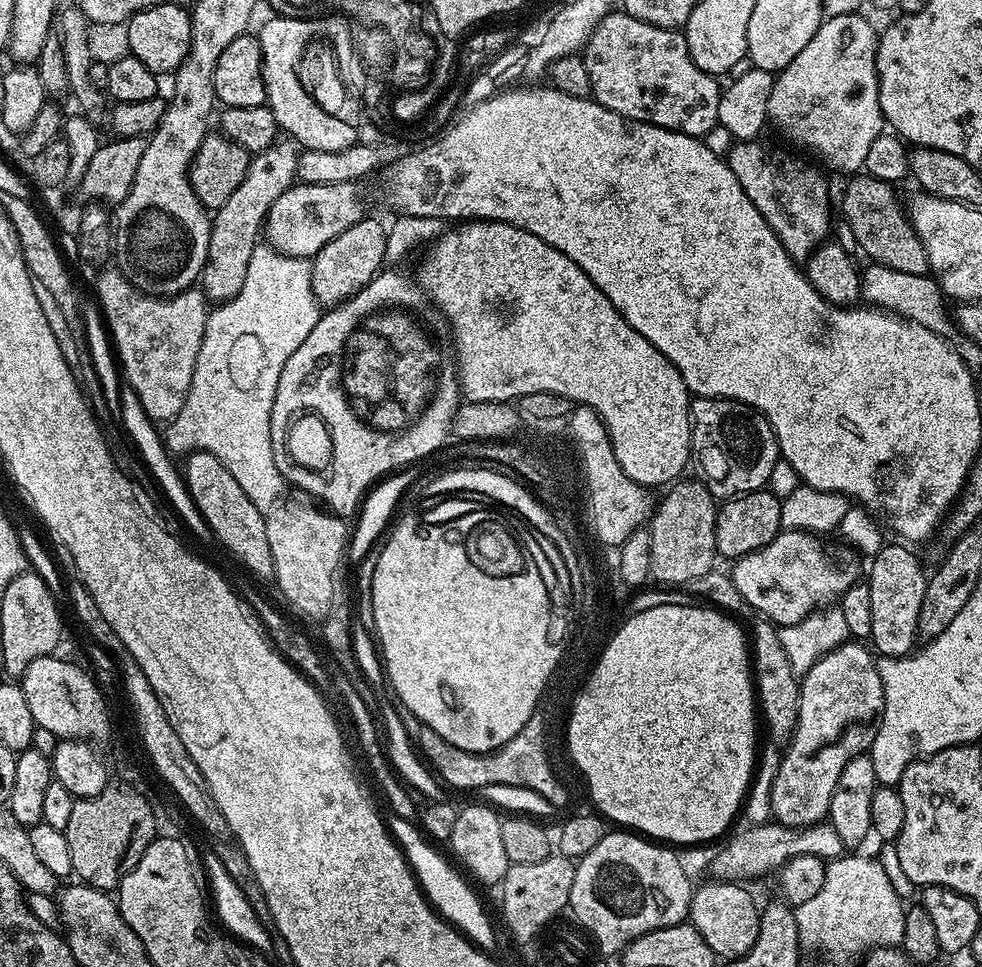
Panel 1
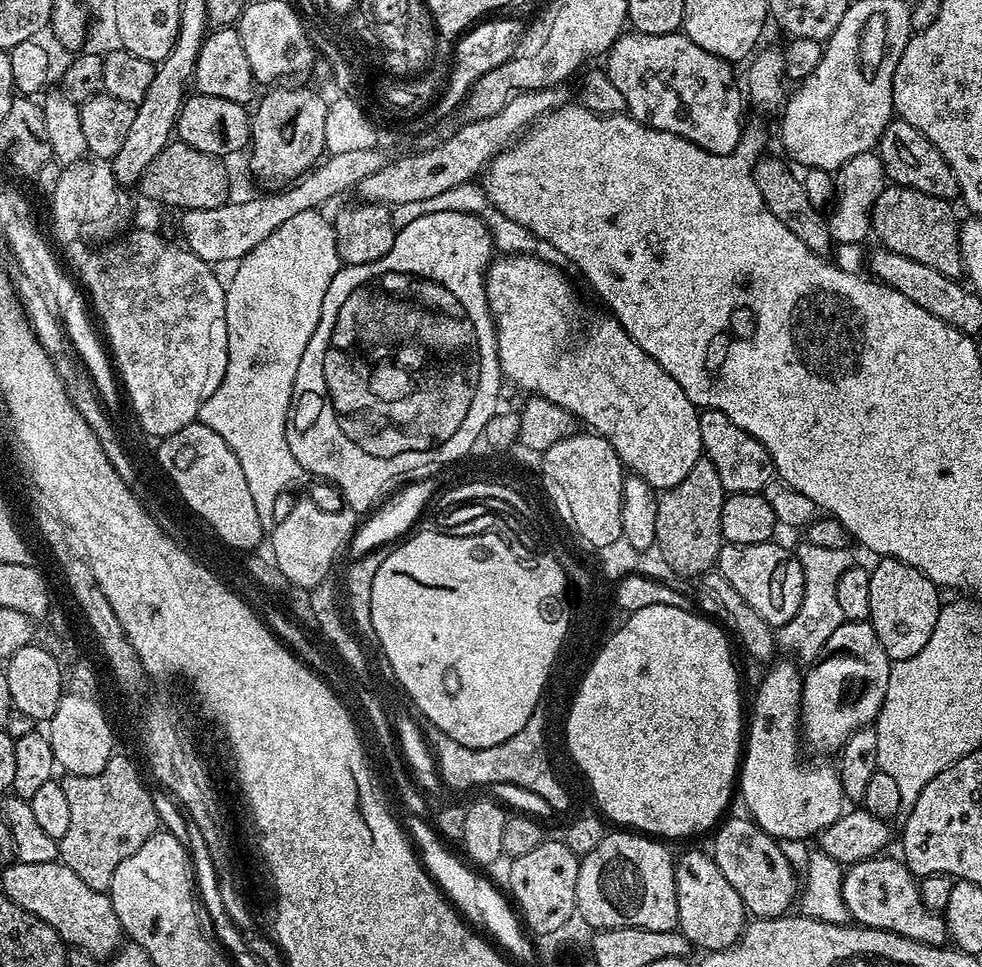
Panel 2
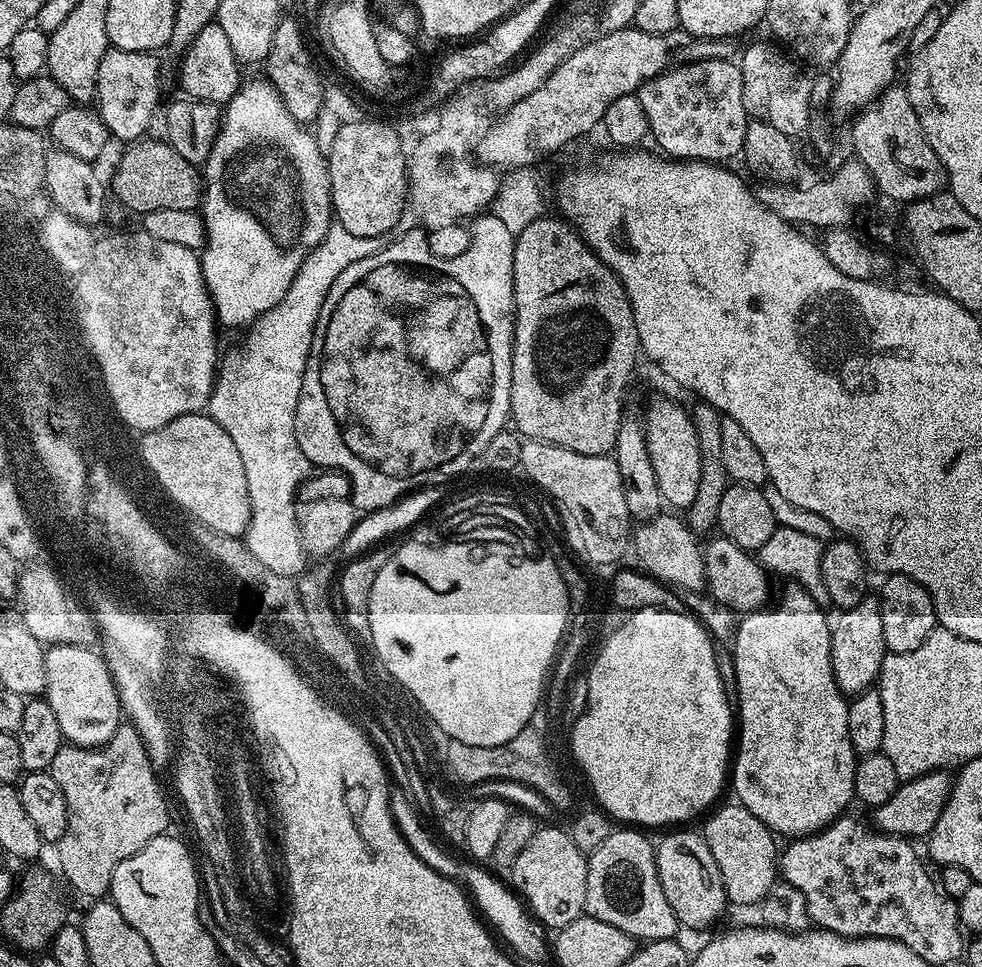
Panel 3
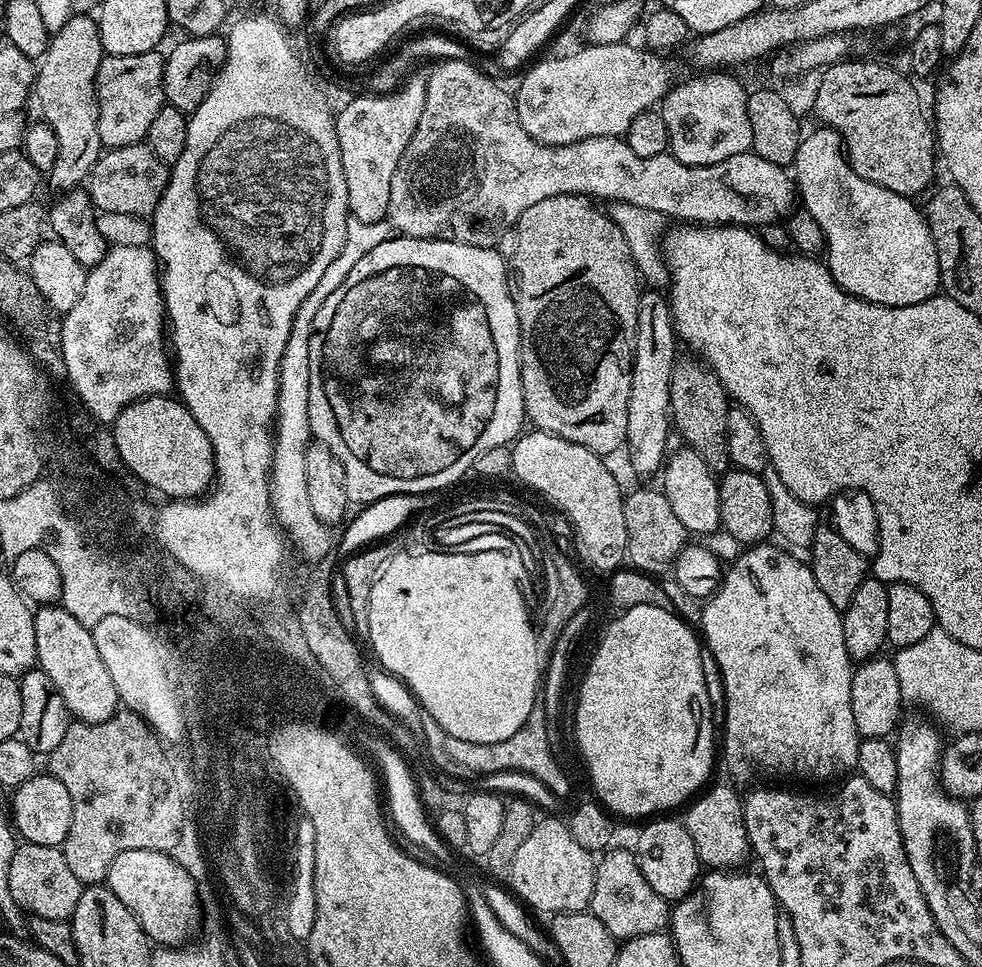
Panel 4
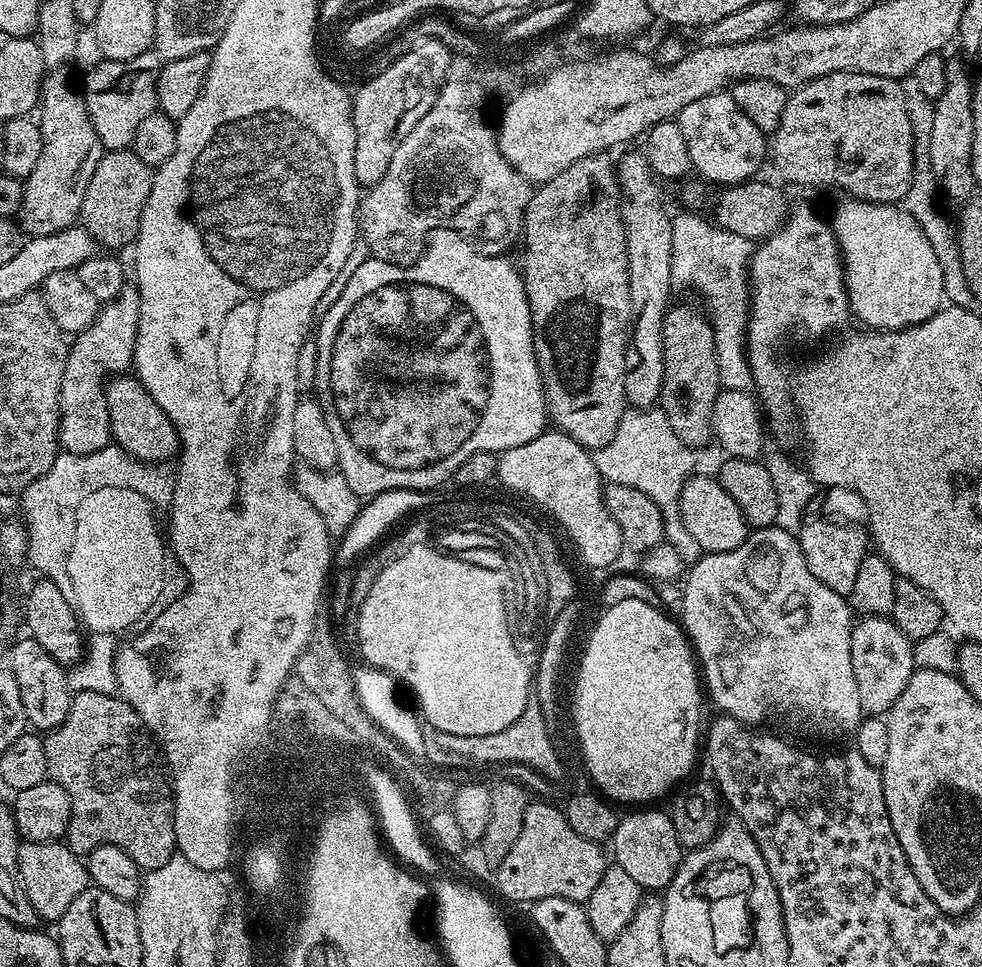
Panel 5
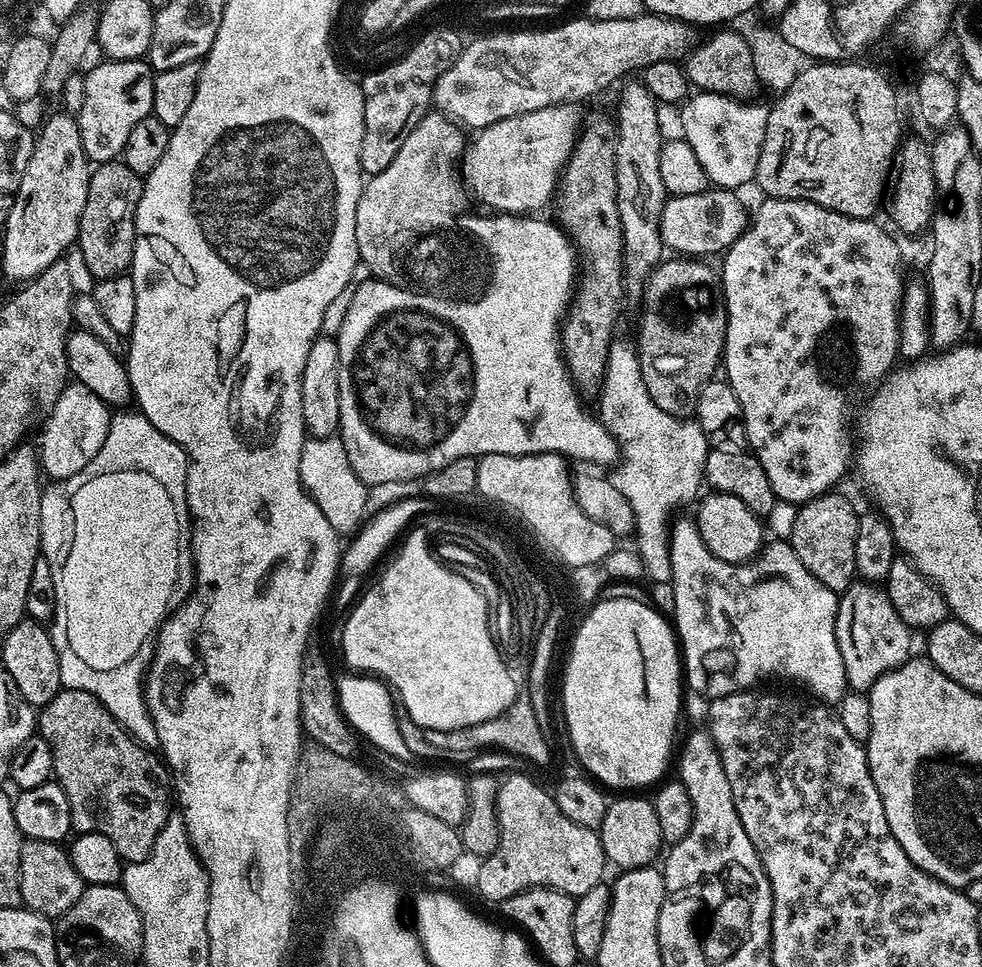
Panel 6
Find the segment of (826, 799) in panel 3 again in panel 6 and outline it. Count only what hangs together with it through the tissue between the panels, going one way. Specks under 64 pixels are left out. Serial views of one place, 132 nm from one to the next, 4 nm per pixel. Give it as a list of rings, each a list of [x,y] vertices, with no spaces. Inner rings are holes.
[[[695,519],[680,520],[671,525],[668,537],[668,557],[672,567],[670,583],[674,590],[674,631],[678,637],[679,647],[682,649],[682,672],[686,677],[686,684],[693,688],[700,696],[715,698],[734,692],[752,690],[757,687],[759,680],[797,680],[804,688],[809,688],[822,702],[838,702],[849,691],[848,679],[846,678],[846,666],[842,666],[842,650],[838,650],[838,638],[836,637],[836,606],[838,603],[837,593],[832,592],[806,566],[802,566],[802,558],[794,554],[791,543],[788,540],[773,539],[765,543],[758,559],[746,564],[731,564],[722,562],[706,546],[702,540],[702,534],[698,530]]]

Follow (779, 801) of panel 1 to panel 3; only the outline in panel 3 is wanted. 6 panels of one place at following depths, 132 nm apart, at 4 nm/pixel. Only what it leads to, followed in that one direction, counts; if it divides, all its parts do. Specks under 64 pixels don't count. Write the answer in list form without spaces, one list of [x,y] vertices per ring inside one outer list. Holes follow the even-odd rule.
[[[869,594],[862,602],[858,602],[858,606],[845,608],[837,616],[840,617],[831,621],[830,658],[834,678],[841,692],[845,694],[867,692],[879,681],[880,667],[886,655],[882,638],[882,610],[879,599]]]

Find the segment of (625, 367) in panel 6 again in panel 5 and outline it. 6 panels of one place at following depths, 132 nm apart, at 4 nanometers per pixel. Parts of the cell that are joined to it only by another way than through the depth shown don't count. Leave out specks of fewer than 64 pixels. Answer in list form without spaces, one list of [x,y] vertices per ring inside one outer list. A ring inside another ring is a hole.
[[[656,406],[629,407],[622,414],[622,422],[618,422],[614,438],[594,452],[596,469],[607,483],[634,486],[634,490],[642,490],[662,510],[677,507],[680,485],[694,472],[692,456],[693,449],[686,447],[682,438],[670,430],[666,414]]]

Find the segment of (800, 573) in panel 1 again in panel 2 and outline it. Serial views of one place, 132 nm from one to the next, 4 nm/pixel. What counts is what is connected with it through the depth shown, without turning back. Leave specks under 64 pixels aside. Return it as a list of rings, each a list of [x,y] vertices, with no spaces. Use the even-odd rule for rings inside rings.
[[[777,542],[767,544],[729,544],[725,543],[720,550],[718,561],[718,571],[738,590],[738,594],[743,600],[750,605],[766,623],[779,626],[790,622],[796,614],[798,608],[802,605],[803,596],[803,578],[798,574],[795,567],[784,568],[784,548]]]

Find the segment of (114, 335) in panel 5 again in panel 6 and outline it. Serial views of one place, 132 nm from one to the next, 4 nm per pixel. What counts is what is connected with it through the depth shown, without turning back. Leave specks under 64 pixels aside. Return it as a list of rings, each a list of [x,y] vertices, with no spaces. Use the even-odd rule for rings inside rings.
[[[69,382],[56,395],[49,412],[52,413],[44,424],[44,433],[40,436],[40,444],[38,443],[43,475],[52,482],[74,478],[74,474],[83,470],[86,462],[90,462],[90,458],[94,458],[94,454],[102,450],[102,442],[106,442],[110,419],[109,405],[103,404],[98,394],[94,394],[86,386]]]

